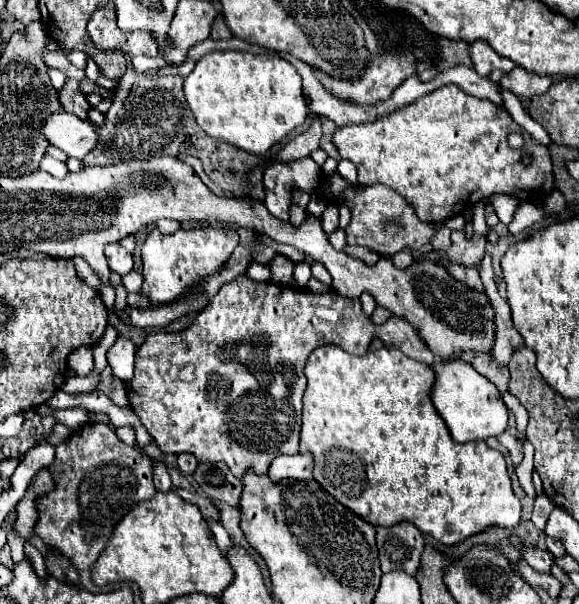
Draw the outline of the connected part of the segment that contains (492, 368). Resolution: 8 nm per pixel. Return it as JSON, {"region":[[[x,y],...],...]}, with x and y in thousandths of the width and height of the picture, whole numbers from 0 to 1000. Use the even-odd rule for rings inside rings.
{"region":[[[800,583],[796,586],[796,593],[793,596],[800,596],[800,599],[810,599],[827,619],[834,619],[845,632],[851,632],[858,642],[862,642],[862,649],[869,652],[869,649],[876,649],[876,632],[879,632],[879,613],[876,609],[865,609],[848,589],[841,589],[841,586],[817,586],[817,583]]]}

